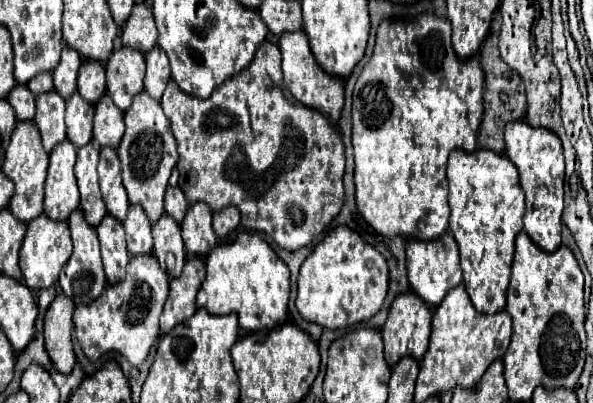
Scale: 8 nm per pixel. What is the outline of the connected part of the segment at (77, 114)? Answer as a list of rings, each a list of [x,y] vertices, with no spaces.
[[[78,92],[66,100],[66,128],[68,140],[80,148],[92,140],[92,118],[94,106],[86,102]]]

